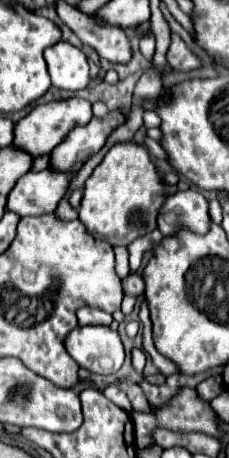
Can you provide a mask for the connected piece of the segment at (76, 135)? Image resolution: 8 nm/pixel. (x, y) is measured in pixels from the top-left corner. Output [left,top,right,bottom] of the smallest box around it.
[49,111,123,173]

